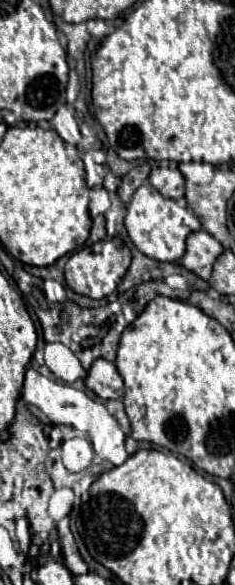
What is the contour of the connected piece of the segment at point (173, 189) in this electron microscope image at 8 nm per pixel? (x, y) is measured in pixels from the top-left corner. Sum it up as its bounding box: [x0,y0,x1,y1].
[148,166,184,198]

